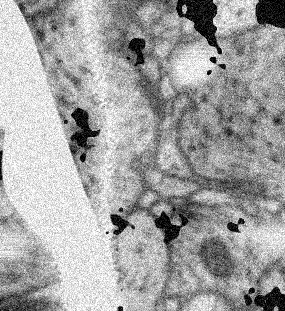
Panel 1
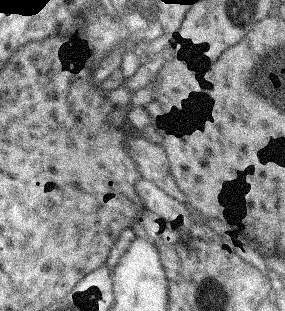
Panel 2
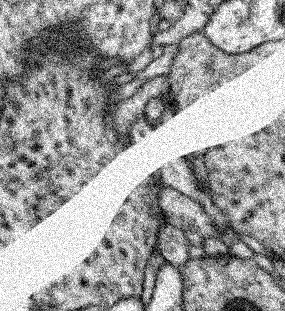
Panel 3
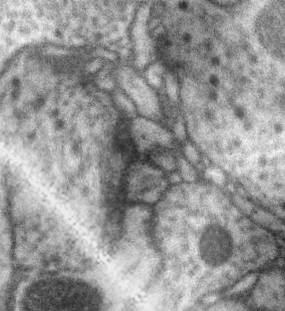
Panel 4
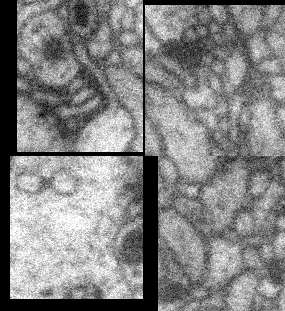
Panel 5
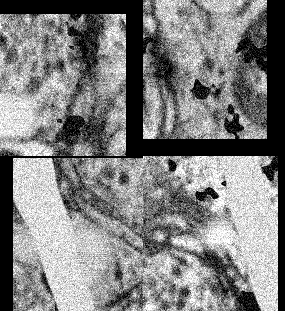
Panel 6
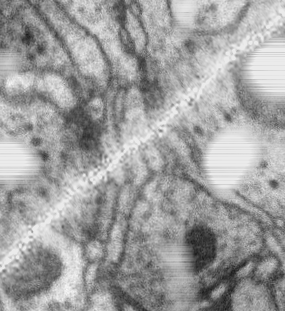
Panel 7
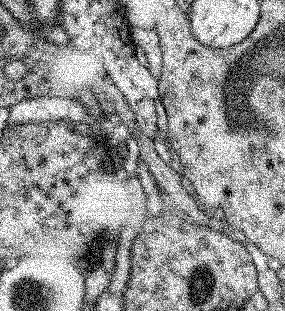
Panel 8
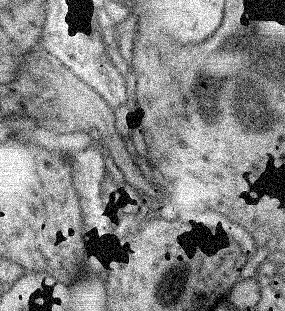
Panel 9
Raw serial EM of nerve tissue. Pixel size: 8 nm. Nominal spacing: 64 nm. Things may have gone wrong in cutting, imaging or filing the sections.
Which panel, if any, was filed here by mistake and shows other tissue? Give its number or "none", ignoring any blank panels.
5

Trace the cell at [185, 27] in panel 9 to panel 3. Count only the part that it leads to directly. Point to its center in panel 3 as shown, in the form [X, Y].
[244, 23]

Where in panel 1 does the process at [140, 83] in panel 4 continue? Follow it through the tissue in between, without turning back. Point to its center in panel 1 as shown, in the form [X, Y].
[167, 157]

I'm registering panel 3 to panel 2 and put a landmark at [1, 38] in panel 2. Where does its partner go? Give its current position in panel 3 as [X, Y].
[18, 2]

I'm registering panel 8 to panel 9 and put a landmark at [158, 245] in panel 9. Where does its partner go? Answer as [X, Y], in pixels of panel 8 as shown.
[181, 245]

